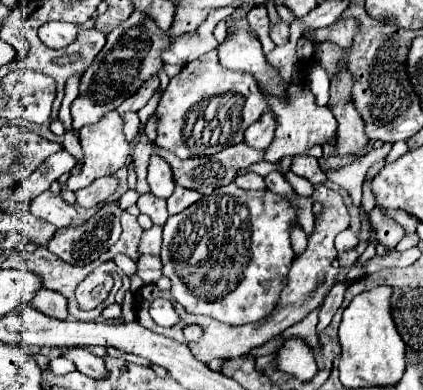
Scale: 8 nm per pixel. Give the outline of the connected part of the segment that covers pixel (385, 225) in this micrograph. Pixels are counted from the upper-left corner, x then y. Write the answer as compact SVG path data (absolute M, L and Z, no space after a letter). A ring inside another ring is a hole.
M377 206L373 212L371 212L371 226L375 230L375 236L377 238L385 238L385 248L387 250L393 250L399 240L405 236L405 230L391 218L383 216L383 210Z

